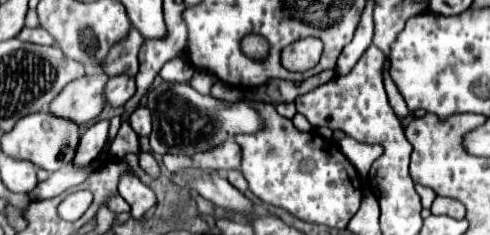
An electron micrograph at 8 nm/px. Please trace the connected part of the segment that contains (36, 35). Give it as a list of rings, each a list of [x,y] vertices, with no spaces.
[[[41,27],[39,29],[23,29],[17,35],[21,41],[29,41],[29,43],[39,43],[39,45],[55,45],[53,37],[49,37],[49,33],[45,33]]]

